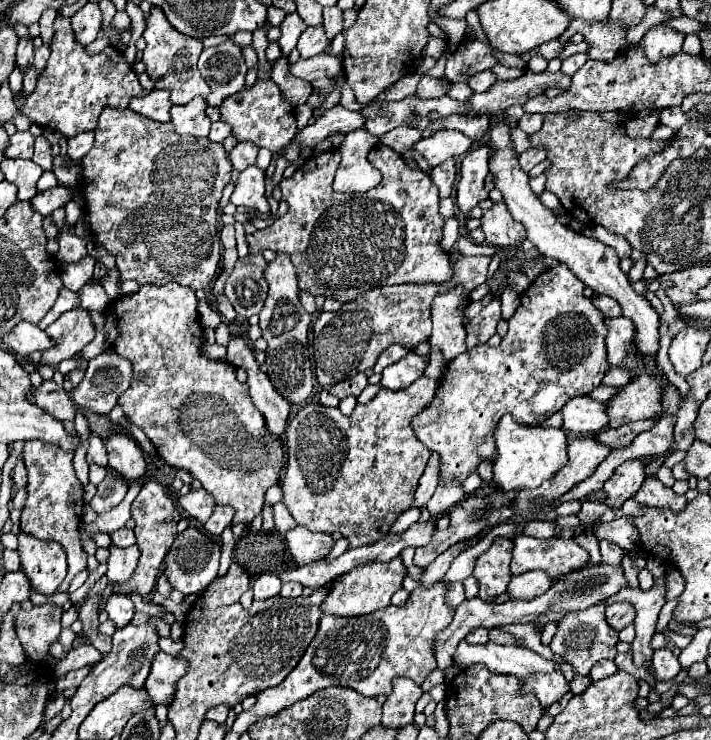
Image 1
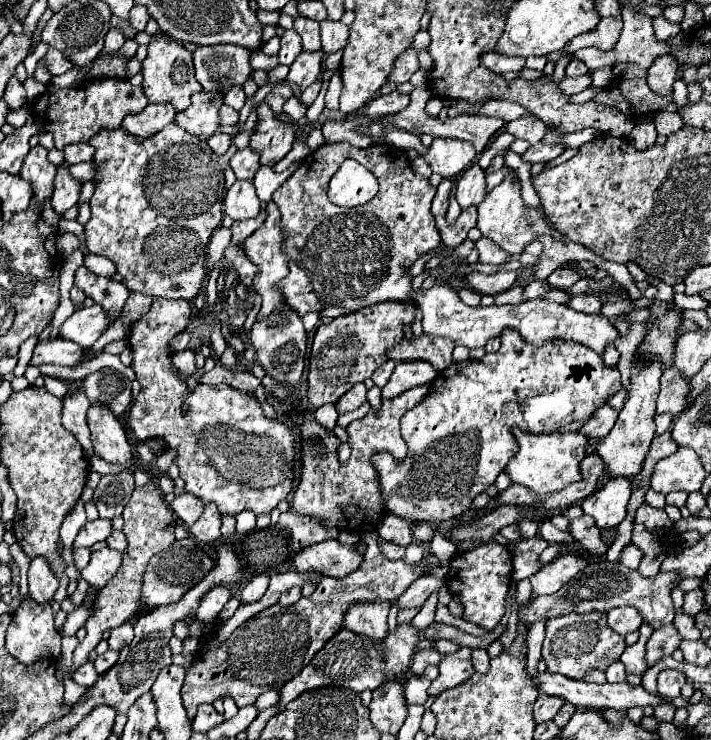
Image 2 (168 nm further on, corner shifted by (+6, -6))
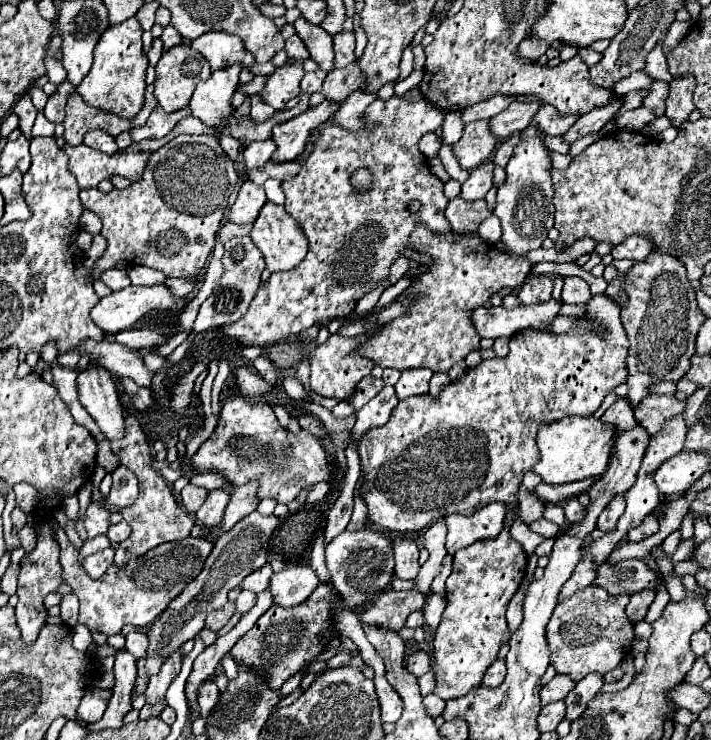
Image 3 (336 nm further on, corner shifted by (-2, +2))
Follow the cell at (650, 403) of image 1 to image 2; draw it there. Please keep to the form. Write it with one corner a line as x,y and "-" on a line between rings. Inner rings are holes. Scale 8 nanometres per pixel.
667,368
663,370
661,376
661,392
657,400
657,412
671,412
679,414
687,406
687,396
691,392
689,380
677,372
677,368

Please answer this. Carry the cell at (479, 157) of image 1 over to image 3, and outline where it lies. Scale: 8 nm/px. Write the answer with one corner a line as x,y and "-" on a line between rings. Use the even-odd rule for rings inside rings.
487,160
479,164
475,170
471,170
467,182
461,186
461,198
463,200
485,198
491,186
493,186
493,162

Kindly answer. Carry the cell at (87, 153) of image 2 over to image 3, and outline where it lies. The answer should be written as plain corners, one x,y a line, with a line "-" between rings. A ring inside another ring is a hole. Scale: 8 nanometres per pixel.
101,130
87,132
85,138
83,138
83,144
89,146
89,148
95,148
95,150
101,150
105,154
115,154
119,150
113,136
109,136
107,132
101,132

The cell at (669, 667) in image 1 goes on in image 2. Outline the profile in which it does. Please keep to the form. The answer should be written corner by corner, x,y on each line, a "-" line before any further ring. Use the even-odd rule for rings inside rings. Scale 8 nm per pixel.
663,670
659,674
659,692
667,698
681,696
681,688
687,682
687,676
679,670

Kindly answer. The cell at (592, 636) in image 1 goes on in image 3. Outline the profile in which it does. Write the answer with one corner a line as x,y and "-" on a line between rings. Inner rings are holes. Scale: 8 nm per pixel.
587,586
573,598
555,606
553,616
547,624
547,644
551,650
551,664
557,672
581,680
589,672
607,674
631,652
633,624
625,616
627,594
611,596
603,588

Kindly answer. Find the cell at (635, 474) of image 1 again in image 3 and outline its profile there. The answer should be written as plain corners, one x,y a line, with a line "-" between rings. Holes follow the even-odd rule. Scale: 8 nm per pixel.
613,496
611,502
605,506
605,510
601,512
599,520
597,520
597,528
603,532
609,532
615,528
619,516
625,510
625,496

